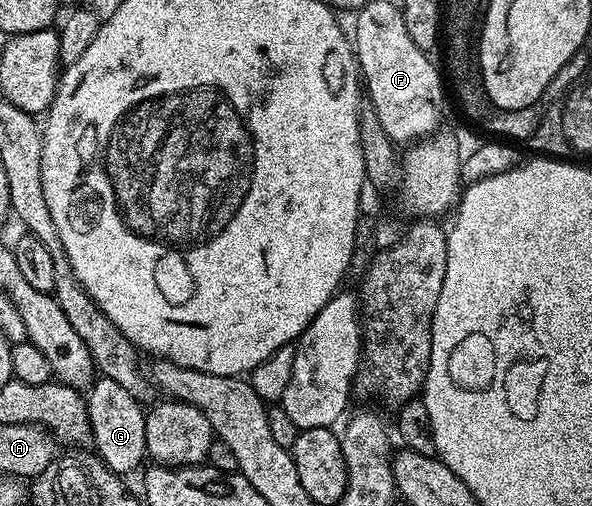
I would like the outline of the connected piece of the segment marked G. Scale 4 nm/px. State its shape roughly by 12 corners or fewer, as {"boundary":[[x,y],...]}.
{"boundary":[[117,381],[85,398],[94,454],[114,475],[148,458],[144,404]]}

